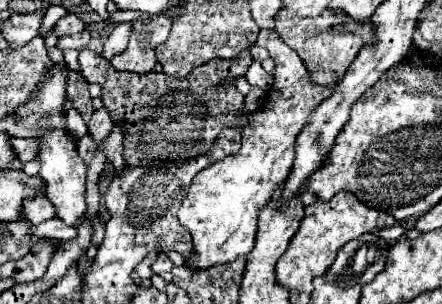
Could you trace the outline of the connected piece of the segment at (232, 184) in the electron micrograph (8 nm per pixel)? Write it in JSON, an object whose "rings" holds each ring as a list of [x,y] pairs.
{"rings":[[[260,29],[256,45],[268,49],[274,61],[274,83],[266,91],[260,107],[252,113],[250,123],[242,129],[240,151],[200,171],[192,179],[188,195],[178,209],[180,223],[192,233],[194,255],[184,261],[184,267],[190,271],[204,271],[216,263],[246,257],[252,251],[258,213],[262,205],[268,203],[272,191],[288,175],[300,129],[308,125],[312,109],[316,109],[316,105],[320,105],[332,91],[330,87],[310,83],[306,65],[288,45],[284,45],[284,41],[280,41],[274,29]]]}

